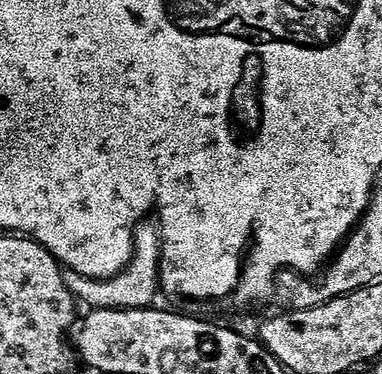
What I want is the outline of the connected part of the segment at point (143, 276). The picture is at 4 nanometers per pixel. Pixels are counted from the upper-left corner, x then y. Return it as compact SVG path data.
M145 222L136 229L136 248L132 251L132 260L116 276L108 280L88 280L77 272L65 271L64 281L68 289L81 305L89 304L87 307L92 310L122 310L123 308L151 308L157 303L156 288L161 287L160 283L160 258L162 255L162 233L155 223Z

